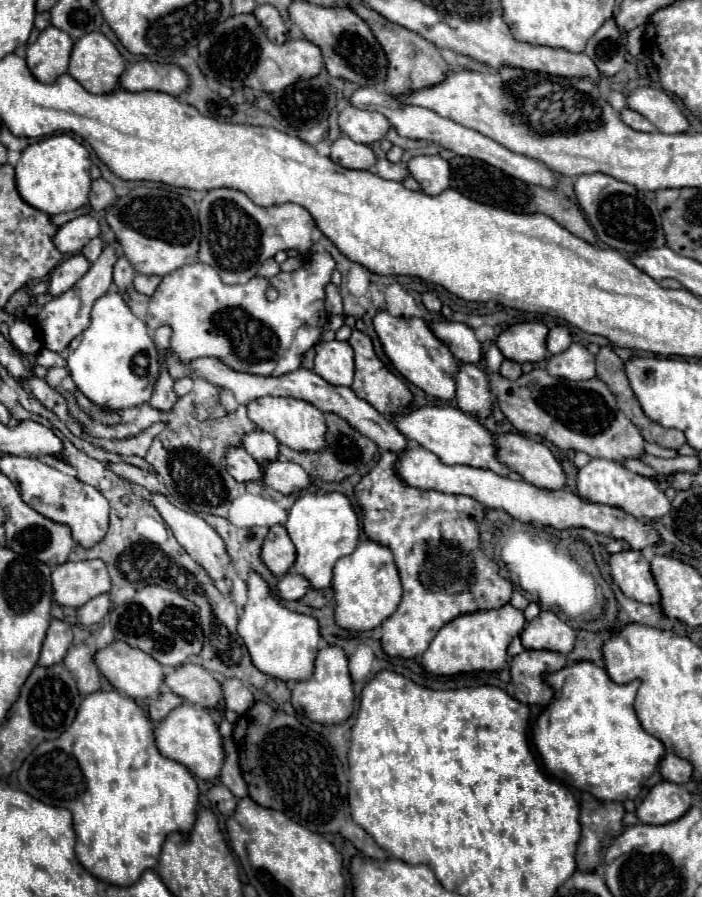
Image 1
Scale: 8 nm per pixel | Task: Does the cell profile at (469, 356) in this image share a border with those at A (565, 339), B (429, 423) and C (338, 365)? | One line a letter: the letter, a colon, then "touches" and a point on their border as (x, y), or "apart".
A: apart
B: apart
C: apart

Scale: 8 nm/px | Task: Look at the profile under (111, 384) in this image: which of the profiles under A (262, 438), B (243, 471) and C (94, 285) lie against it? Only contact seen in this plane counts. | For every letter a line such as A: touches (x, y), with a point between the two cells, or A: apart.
A: apart
B: apart
C: touches (89, 319)

